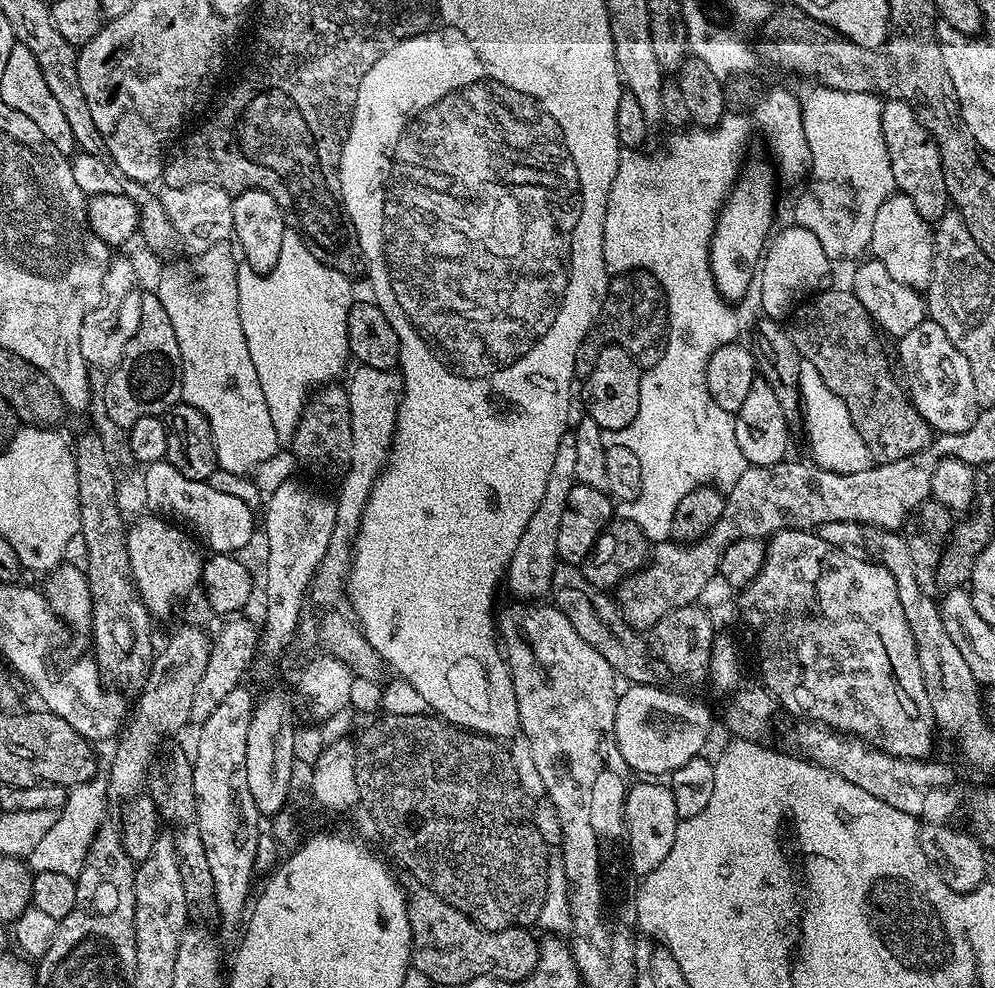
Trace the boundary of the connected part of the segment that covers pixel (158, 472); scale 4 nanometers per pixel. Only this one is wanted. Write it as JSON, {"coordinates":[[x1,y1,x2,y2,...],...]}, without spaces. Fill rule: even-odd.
{"coordinates":[[167,459,147,465,143,472,144,496,148,499,149,506,152,507,149,509,160,514,167,514,169,517,177,516,177,518,172,517,177,521,185,520,185,522,180,522,187,525,201,541,204,539,212,547,213,553,239,553,239,548,246,547,255,532,257,535,258,520,257,517,256,520,252,517,253,505,242,498,214,490,207,480,195,480,186,478,186,474,178,474,178,470,174,470,174,466,170,466],[164,512,169,512,169,514]]}

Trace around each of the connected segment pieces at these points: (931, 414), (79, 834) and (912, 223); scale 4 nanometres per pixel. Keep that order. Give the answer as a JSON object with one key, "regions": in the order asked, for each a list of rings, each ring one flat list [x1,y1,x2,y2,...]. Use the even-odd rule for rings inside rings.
{"regions":[[[925,318,910,334,899,337,900,368,904,371,902,384,906,395,929,428,937,433,958,434,970,430,978,415,974,394,974,374,970,374,970,362,966,362,962,350,946,338,946,330,930,318]],[[104,770,97,771,95,776,91,776,89,778,87,784,75,784,73,788,67,789,66,796,68,796,68,801,65,802,64,808,61,807,59,809,59,816,57,818,57,822,55,822,54,826,51,827,49,831,45,835,43,835,43,839,39,839,38,846,35,846,33,852,26,857,26,864,29,869,33,873,42,872,42,871,60,871,60,872,67,872,69,874,79,874,82,870,82,866,84,865,84,862,86,860,86,854,90,850,90,842,94,842,94,838,96,837,97,830,100,829,100,823,103,819,105,819,106,812,104,812,104,806,106,802,109,801,109,795,108,795,108,772]],[[893,194,878,206,878,214,874,214,874,230,872,231,871,255,886,271,898,278,906,286,917,290,927,289,932,273,932,238,934,232,929,221,914,210,910,198]]]}

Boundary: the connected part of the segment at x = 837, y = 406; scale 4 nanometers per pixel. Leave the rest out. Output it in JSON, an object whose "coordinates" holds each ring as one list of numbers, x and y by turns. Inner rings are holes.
{"coordinates":[[809,360,800,362,800,402,802,405,802,424,808,427,808,452,817,468,825,468,838,474,858,474,873,463,874,456,870,446,862,442,862,434,852,425,850,410,846,410,844,400,822,382,818,370]]}

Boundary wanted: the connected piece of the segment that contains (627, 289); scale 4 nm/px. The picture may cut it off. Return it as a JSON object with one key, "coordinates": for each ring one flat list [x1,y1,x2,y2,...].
{"coordinates":[[633,270,613,275,608,282,608,293,604,304,600,307,598,328,604,331,609,345,626,350,631,356,635,352,661,352,661,344,666,335,666,305,664,293,660,291,660,283,643,270]]}

